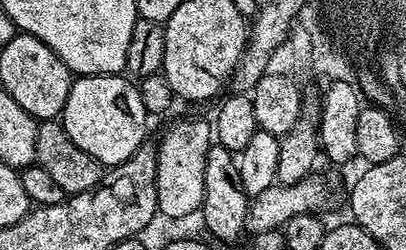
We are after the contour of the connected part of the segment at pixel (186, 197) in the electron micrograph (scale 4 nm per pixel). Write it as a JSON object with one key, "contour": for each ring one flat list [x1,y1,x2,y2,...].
{"contour":[[176,121,156,145,158,159,157,210,168,217,188,217,199,210,204,203,204,188,206,187,206,155,214,144,214,129,204,121]]}

